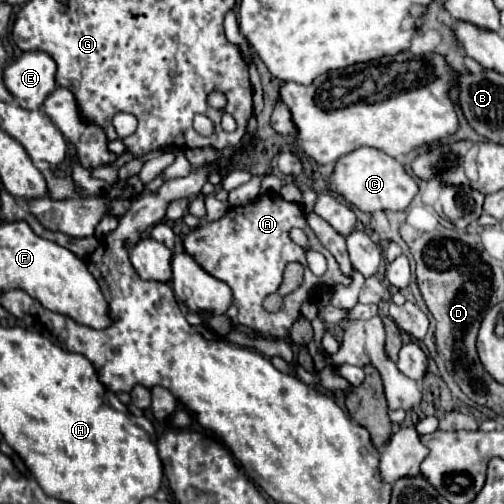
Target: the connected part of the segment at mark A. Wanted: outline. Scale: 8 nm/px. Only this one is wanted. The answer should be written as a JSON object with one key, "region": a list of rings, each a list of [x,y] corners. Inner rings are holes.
{"region":[[[259,195],[257,199],[249,201],[247,205],[241,207],[229,207],[229,211],[219,219],[213,221],[211,225],[201,225],[193,233],[185,237],[185,251],[211,275],[217,279],[225,281],[231,287],[233,293],[233,305],[239,309],[237,323],[251,329],[259,337],[271,337],[271,339],[287,339],[291,333],[293,323],[297,323],[301,315],[301,307],[305,301],[317,301],[319,299],[319,289],[323,287],[335,287],[335,285],[351,285],[351,277],[345,273],[339,273],[339,263],[335,257],[323,249],[315,233],[309,229],[305,221],[305,213],[297,203],[285,201],[281,195]],[[293,227],[299,227],[307,235],[307,249],[315,249],[325,255],[327,259],[327,271],[317,277],[311,273],[307,265],[307,249],[297,245],[291,237],[289,231]],[[289,261],[299,261],[305,267],[305,279],[295,289],[283,299],[283,309],[269,313],[263,307],[263,301],[269,293],[275,293],[277,287],[281,285],[283,269]]]}

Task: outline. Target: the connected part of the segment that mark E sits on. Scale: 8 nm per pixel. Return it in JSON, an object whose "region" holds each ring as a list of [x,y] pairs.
{"region":[[[43,51],[23,53],[5,69],[5,85],[23,109],[39,109],[57,89],[55,61]]]}

